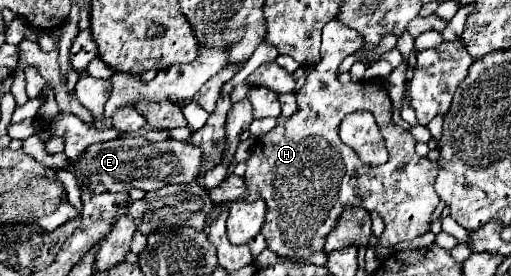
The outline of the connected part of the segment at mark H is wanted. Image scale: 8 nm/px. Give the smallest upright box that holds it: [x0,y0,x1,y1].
[246,18,440,258]

